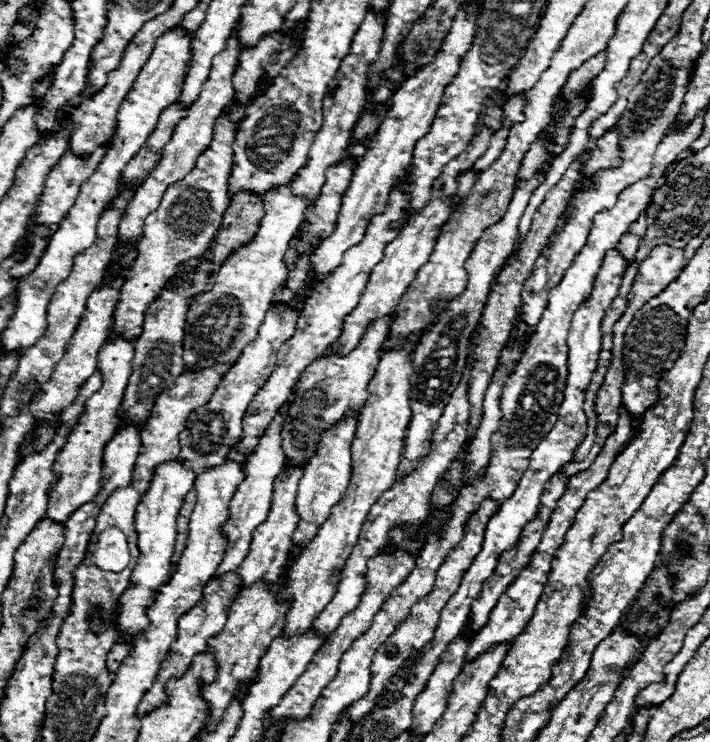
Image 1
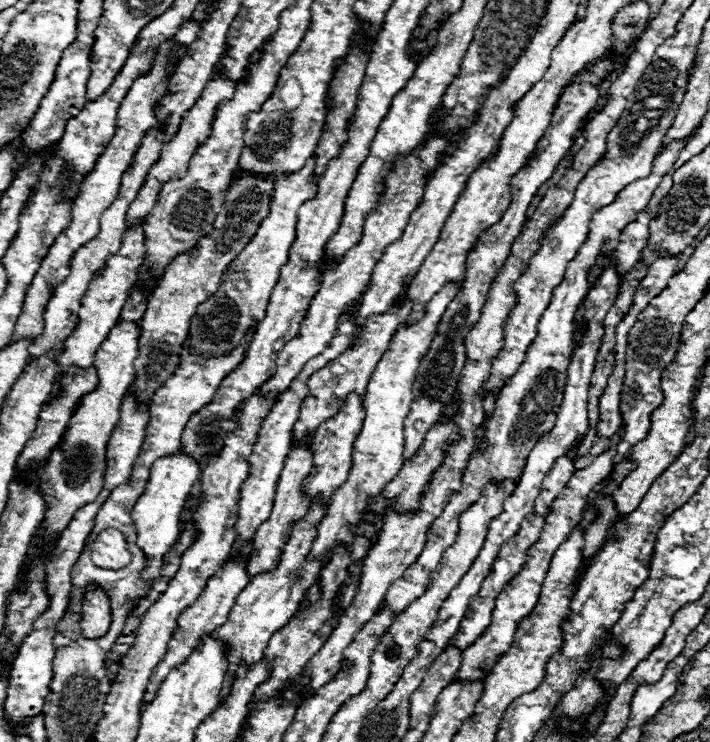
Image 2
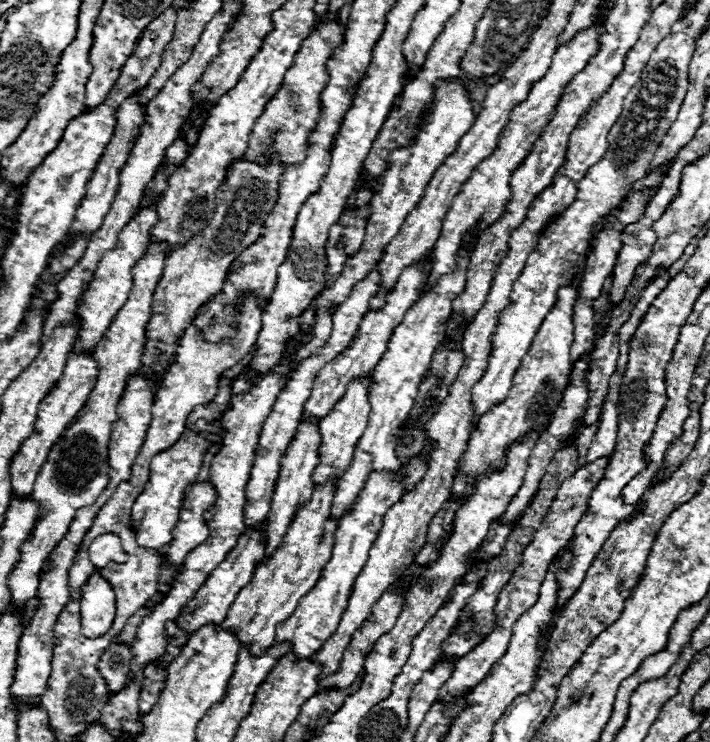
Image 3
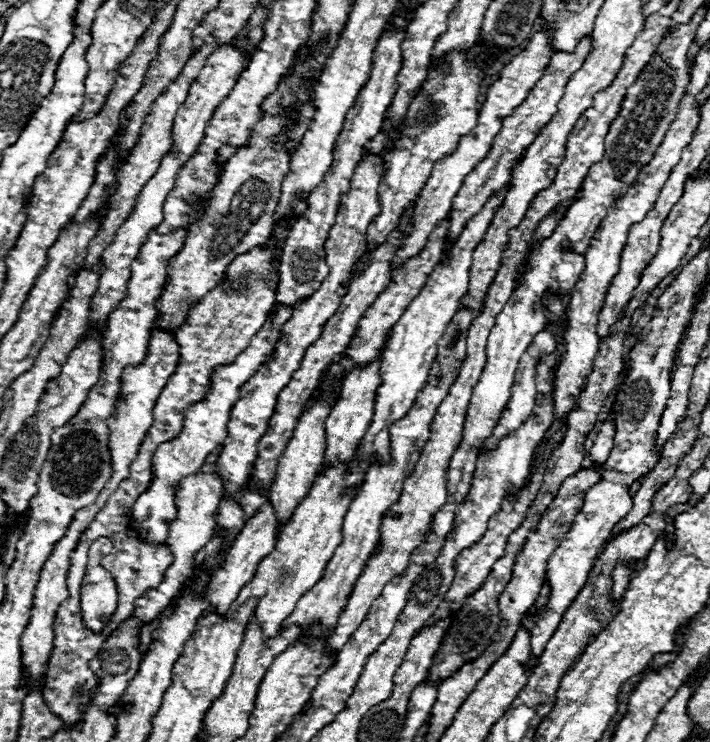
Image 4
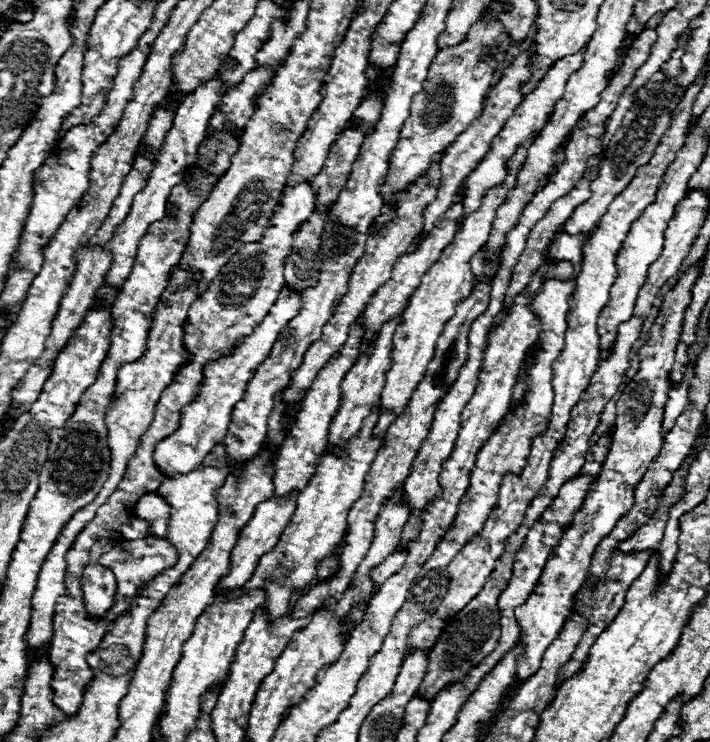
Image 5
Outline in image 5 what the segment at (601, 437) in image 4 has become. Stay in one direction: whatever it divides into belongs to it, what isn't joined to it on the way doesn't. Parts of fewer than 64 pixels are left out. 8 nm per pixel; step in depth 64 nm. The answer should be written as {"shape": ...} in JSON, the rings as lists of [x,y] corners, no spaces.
{"shape":[[[602,436],[602,438],[590,448],[590,452],[592,452],[592,456],[594,456],[596,462],[604,462],[608,450],[610,450],[610,436]]]}

